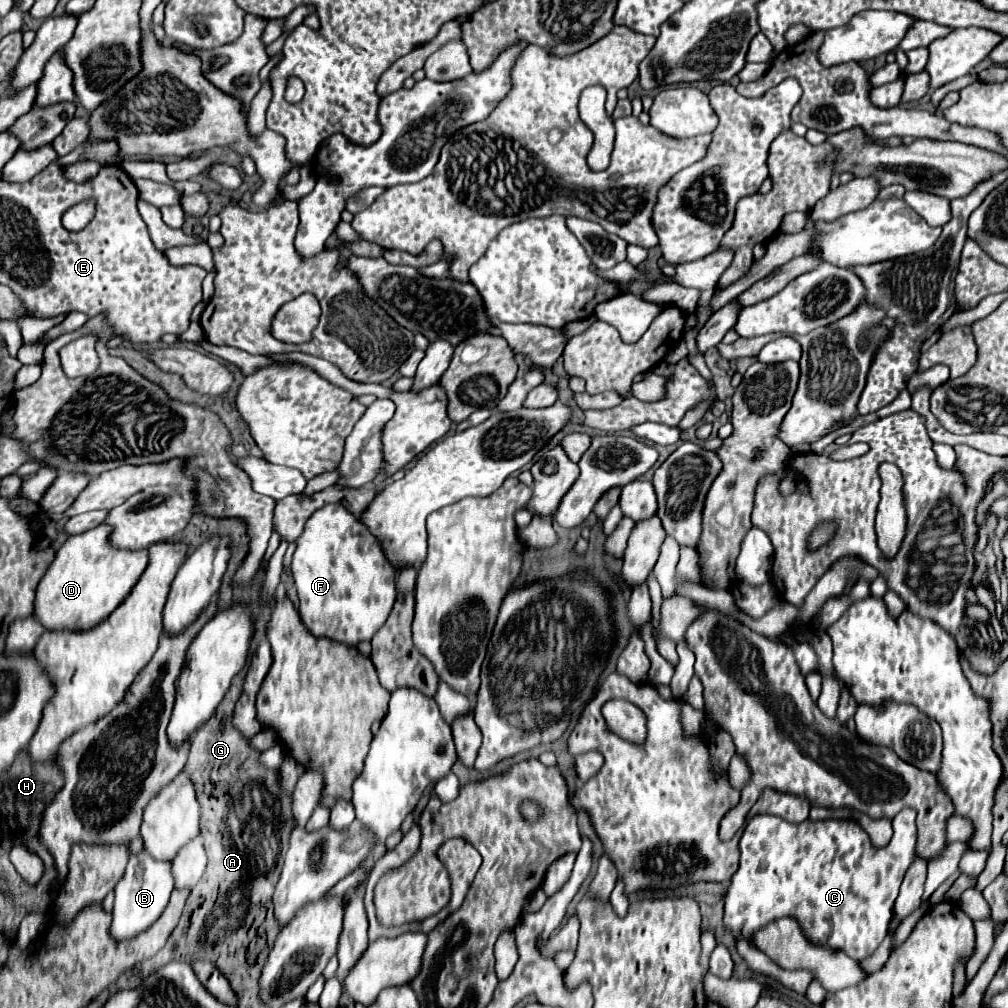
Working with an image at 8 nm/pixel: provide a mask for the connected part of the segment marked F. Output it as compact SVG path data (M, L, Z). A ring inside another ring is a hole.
M341 504L319 508L305 524L293 554L299 614L315 636L331 636L357 646L385 624L395 602L395 568L385 560L379 540Z

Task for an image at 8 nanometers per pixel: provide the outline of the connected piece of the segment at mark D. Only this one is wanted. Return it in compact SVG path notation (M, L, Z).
M97 526L93 530L87 530L79 536L69 536L65 544L55 552L55 558L51 566L47 568L43 580L37 586L37 596L33 604L33 618L47 630L59 632L59 630L73 630L83 632L97 626L101 620L105 620L131 592L131 588L137 584L139 576L143 574L147 566L147 550L117 550L109 544L109 526Z

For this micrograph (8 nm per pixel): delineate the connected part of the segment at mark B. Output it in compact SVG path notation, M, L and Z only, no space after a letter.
M145 852L131 856L123 878L115 886L111 936L117 942L123 942L123 940L133 940L137 934L149 930L153 926L153 922L163 914L163 910L169 902L171 890L173 890L173 878L171 878L169 862L155 862Z

